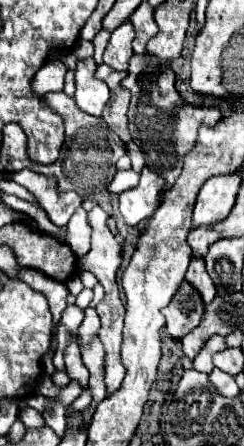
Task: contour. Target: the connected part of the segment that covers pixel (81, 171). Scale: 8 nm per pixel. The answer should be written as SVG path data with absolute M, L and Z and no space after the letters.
M62 91L60 93L46 93L44 95L48 107L52 111L56 111L66 125L66 141L64 141L64 149L60 153L60 159L54 165L48 167L38 167L36 163L30 163L28 169L40 173L40 175L48 175L56 179L58 191L66 193L66 191L78 191L82 195L94 195L100 191L106 191L106 187L110 185L110 181L114 179L116 173L116 161L124 155L124 143L120 143L120 137L110 131L110 127L106 125L106 121L102 117L92 117L86 115L84 111L78 109L78 105L74 103L72 97L66 97Z

